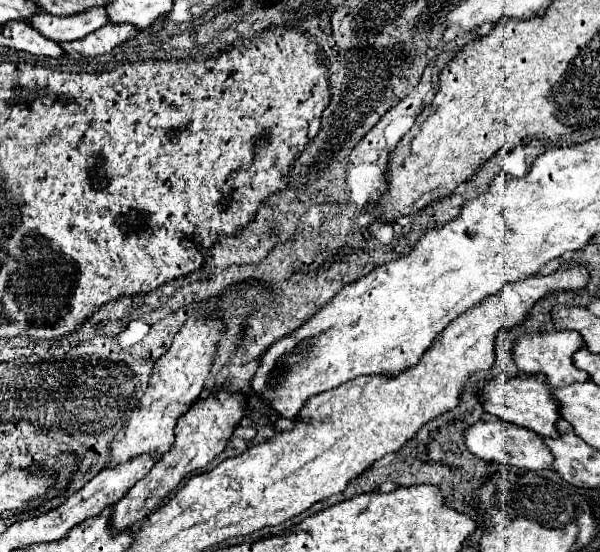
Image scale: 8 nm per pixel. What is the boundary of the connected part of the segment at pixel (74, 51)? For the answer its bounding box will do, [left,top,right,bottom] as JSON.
[59,24,137,60]

